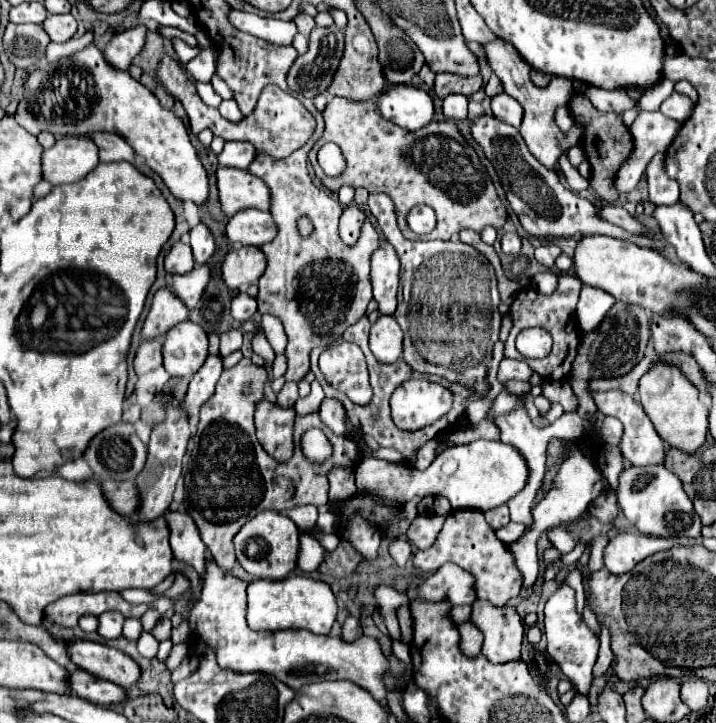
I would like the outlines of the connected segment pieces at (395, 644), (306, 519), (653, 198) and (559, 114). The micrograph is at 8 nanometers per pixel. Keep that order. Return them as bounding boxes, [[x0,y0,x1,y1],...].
[[391,639,411,665],[287,505,317,531],[647,153,679,205],[555,105,574,132]]

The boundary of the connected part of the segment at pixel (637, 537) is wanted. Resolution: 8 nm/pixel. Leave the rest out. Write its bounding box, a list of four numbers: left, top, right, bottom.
[605,533,673,573]

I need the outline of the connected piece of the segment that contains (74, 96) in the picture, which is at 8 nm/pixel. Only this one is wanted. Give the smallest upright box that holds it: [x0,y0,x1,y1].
[13,43,209,203]

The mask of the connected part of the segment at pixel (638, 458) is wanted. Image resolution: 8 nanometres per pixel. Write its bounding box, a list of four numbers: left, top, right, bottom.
[591,391,665,467]

